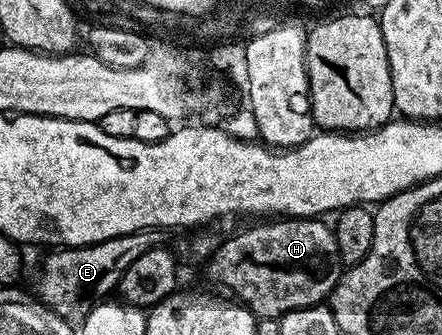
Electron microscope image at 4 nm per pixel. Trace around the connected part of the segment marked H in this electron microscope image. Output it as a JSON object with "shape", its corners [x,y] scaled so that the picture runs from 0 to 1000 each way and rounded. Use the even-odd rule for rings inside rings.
{"shape":[[[627,651],[620,654],[620,669],[590,669],[584,681],[563,681],[557,693],[545,693],[538,704],[502,713],[495,746],[486,746],[486,758],[468,779],[468,803],[502,848],[509,860],[520,860],[529,872],[525,881],[534,887],[543,904],[552,907],[575,943],[584,949],[633,949],[645,934],[667,925],[670,919],[692,919],[706,907],[729,904],[751,875],[753,857],[760,854],[762,839],[769,836],[776,809],[771,782],[771,761],[762,743],[758,722],[758,699],[751,678],[726,651]]]}

